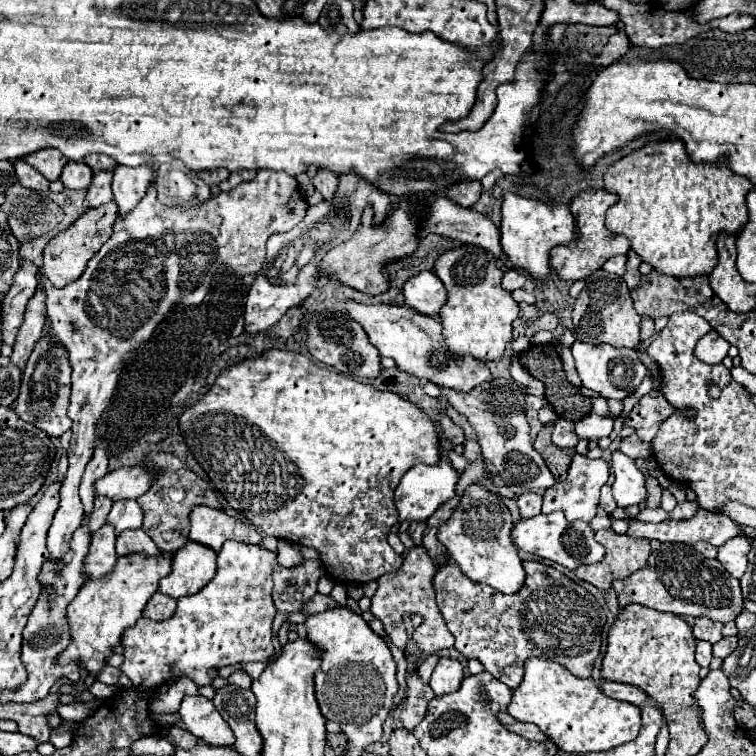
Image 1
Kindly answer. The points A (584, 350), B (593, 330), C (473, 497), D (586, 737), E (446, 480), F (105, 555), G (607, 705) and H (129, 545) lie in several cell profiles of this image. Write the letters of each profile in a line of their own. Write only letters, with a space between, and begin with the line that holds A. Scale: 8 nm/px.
A
B
C
D G
E
F
H

